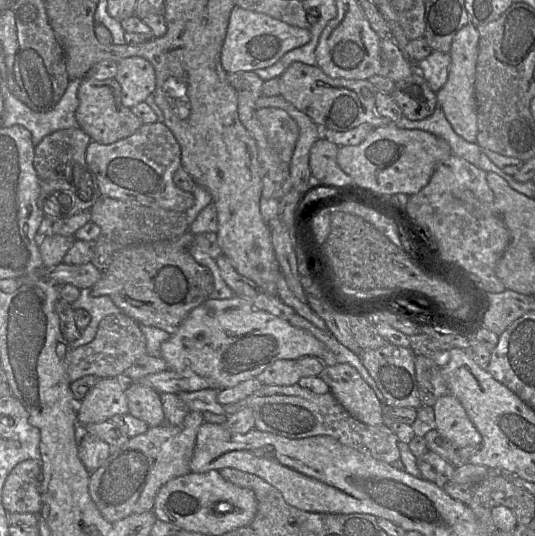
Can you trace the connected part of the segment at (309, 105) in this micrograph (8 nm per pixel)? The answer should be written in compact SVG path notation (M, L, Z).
M293 62L279 76L280 96L291 103L297 110L303 112L321 129L333 131L349 131L361 124L370 124L374 128L394 124L388 117L380 115L376 108L377 89L369 80L331 78L318 66L310 66L301 62Z

